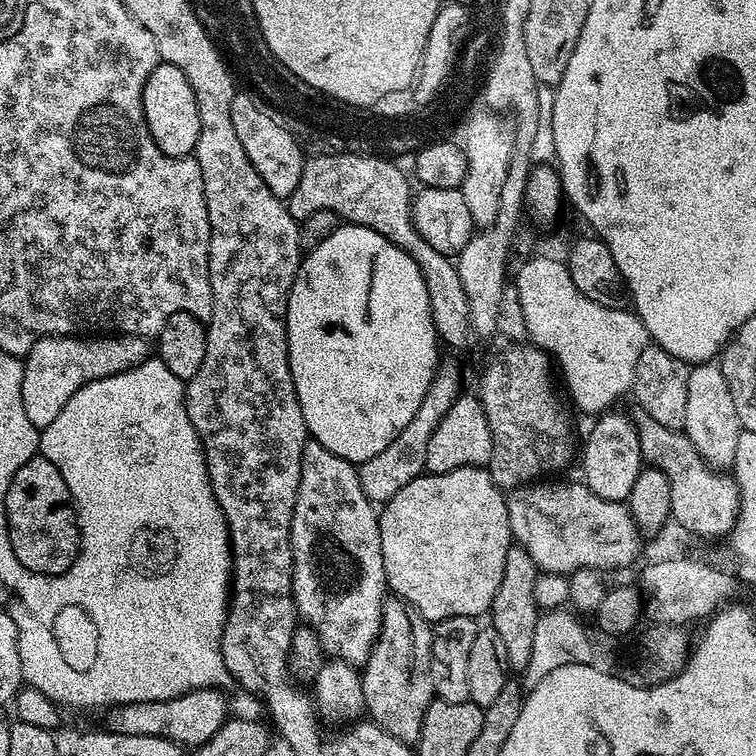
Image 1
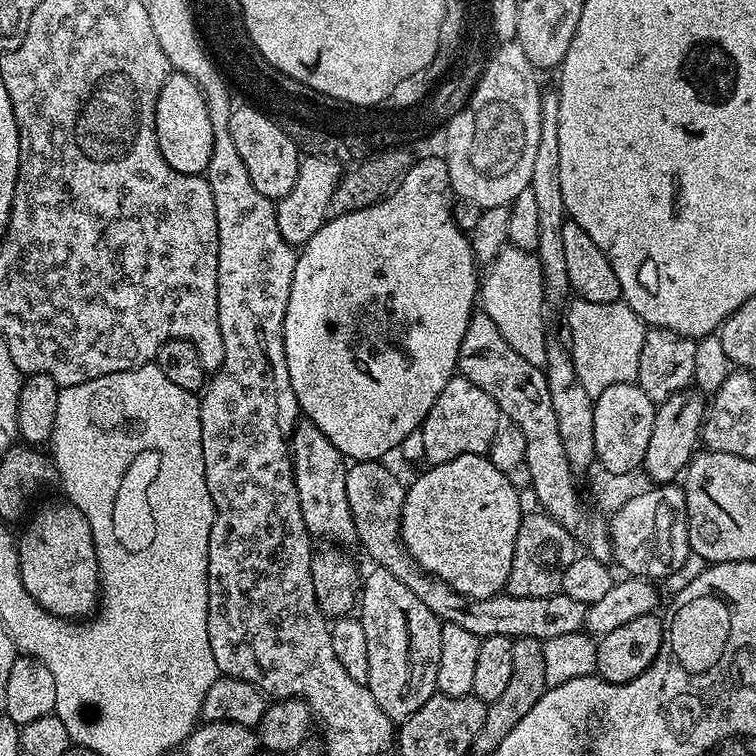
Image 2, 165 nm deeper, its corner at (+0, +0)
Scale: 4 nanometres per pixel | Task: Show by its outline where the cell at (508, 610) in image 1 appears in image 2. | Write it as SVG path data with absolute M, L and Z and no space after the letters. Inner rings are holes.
M543 510L525 511L520 517L518 538L514 538L514 558L506 592L518 598L546 598L560 592L562 574L578 555L578 543L562 525Z

